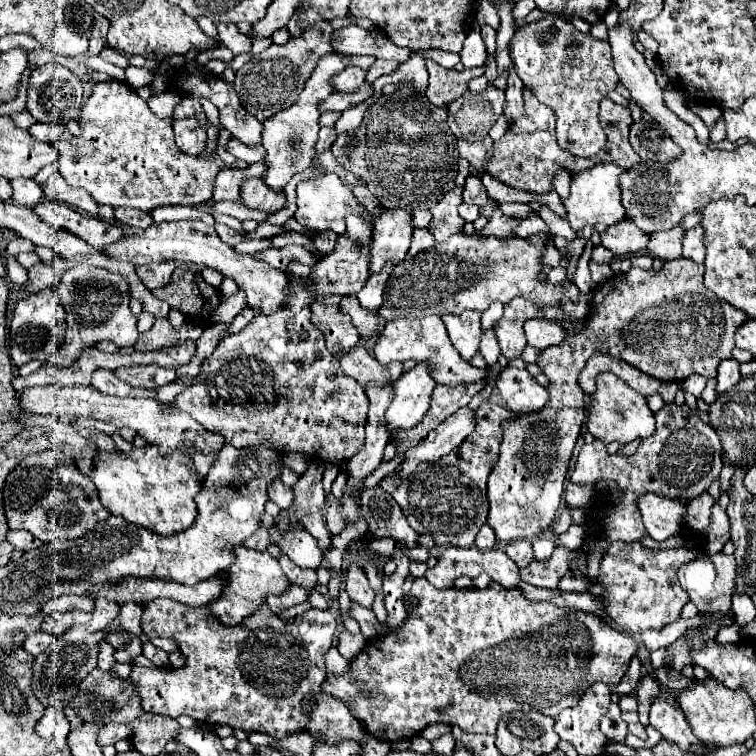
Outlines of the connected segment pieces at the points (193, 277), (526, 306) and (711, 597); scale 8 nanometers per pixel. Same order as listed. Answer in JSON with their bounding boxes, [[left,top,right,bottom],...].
[[152,267,220,325],[494,303,542,359],[678,553,736,611]]

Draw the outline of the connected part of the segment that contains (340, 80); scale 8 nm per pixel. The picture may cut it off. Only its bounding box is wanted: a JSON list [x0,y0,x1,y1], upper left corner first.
[330,67,366,93]

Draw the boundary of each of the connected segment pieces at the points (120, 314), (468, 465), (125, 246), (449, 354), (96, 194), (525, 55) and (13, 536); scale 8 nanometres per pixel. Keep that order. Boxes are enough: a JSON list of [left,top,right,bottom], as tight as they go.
[[48,265,138,365],[380,401,514,547],[104,221,288,313],[374,317,488,385],[28,81,220,213],[510,15,618,157],[6,531,42,551]]

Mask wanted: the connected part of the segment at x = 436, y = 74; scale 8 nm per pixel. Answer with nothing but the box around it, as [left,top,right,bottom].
[426,59,484,107]

